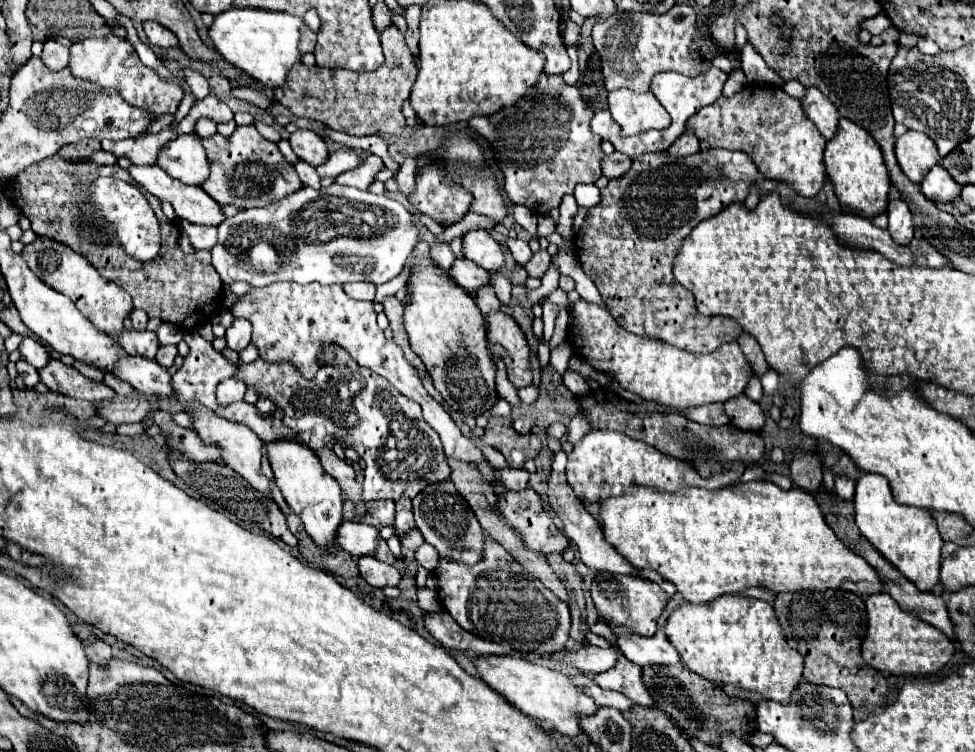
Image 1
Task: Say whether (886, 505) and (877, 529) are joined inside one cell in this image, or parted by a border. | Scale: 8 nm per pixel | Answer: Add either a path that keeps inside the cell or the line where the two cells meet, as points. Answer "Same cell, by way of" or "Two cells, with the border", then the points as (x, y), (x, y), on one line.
Same cell, by way of (879, 516)

